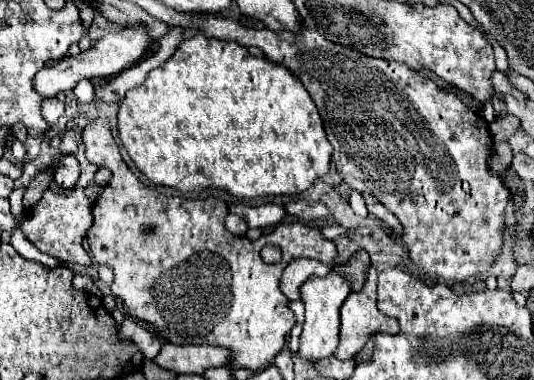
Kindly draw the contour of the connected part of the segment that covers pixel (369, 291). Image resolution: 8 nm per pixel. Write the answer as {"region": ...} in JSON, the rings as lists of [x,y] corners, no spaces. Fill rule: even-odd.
{"region":[[[370,267],[370,271],[372,271],[372,275],[368,275],[364,289],[360,293],[350,293],[340,307],[340,345],[336,347],[336,353],[334,353],[334,357],[340,359],[340,361],[352,359],[366,345],[366,341],[374,333],[390,333],[390,335],[398,333],[398,321],[382,315],[376,309],[376,279],[378,279],[378,273],[376,273],[374,267]]]}

